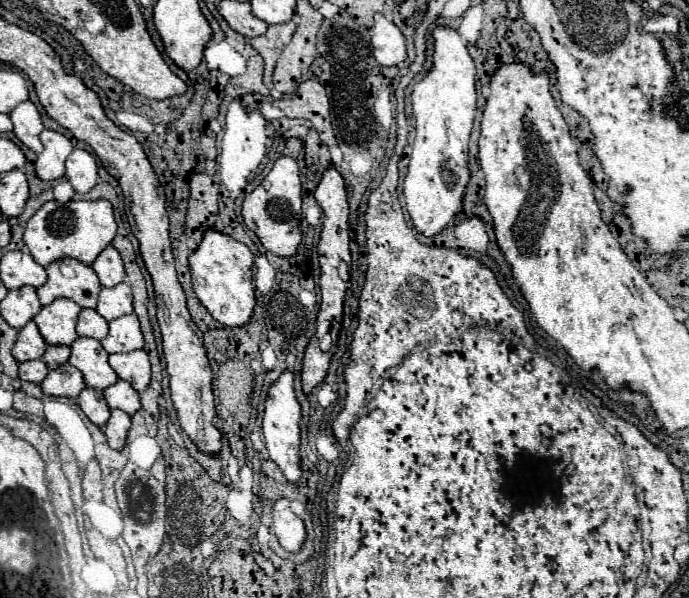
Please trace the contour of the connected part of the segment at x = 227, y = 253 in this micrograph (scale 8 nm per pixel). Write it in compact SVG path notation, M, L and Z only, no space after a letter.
M213 229L205 231L197 251L189 257L193 291L221 325L243 327L251 319L251 309L255 309L255 287L251 275L253 259L255 255L247 245Z

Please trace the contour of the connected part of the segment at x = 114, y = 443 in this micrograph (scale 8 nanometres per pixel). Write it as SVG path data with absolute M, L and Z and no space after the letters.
M113 409L107 425L103 427L105 437L107 437L107 443L109 443L111 449L121 451L125 447L125 439L127 439L129 427L131 427L131 415L127 415L125 411Z

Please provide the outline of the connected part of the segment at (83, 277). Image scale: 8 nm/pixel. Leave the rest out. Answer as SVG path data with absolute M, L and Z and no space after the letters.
M65 257L65 259L53 261L53 263L47 267L47 275L49 275L47 283L37 289L37 295L39 295L41 305L49 305L49 303L53 303L53 301L59 299L59 297L73 299L73 301L75 301L77 305L81 305L81 307L95 307L95 305L97 305L97 295L99 295L99 291L103 289L103 285L101 285L97 273L95 273L89 265L83 265L83 263L75 261L75 259L67 259L67 257Z

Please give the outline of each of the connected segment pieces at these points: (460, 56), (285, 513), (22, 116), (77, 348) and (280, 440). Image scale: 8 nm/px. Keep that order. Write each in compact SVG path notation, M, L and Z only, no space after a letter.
M437 27L433 69L421 79L411 95L415 115L415 141L403 179L405 207L413 227L425 237L439 235L463 209L463 193L469 183L467 149L477 113L475 63L459 33Z
M279 499L273 507L273 531L281 547L289 553L299 553L307 533L303 521L291 511L289 499Z
M23 101L11 111L9 117L13 121L13 127L15 127L13 133L17 135L17 139L23 145L27 145L33 153L41 153L43 143L39 141L39 133L43 131L43 123L37 107L31 101Z
M79 337L71 345L69 363L83 373L87 387L105 391L119 379L117 373L107 363L107 357L109 357L107 351L101 347L101 343L97 339Z
M283 371L281 377L271 385L265 403L263 417L263 435L267 443L267 451L271 461L283 471L289 483L297 483L301 479L301 455L299 455L299 421L301 421L301 405L293 393L293 373Z

